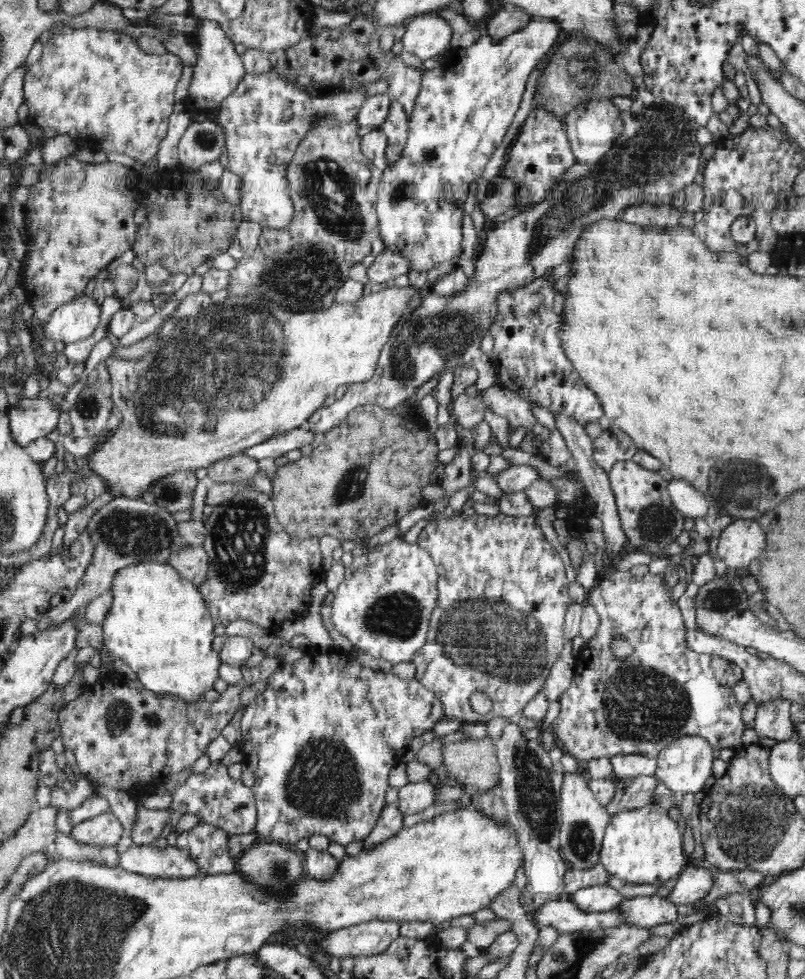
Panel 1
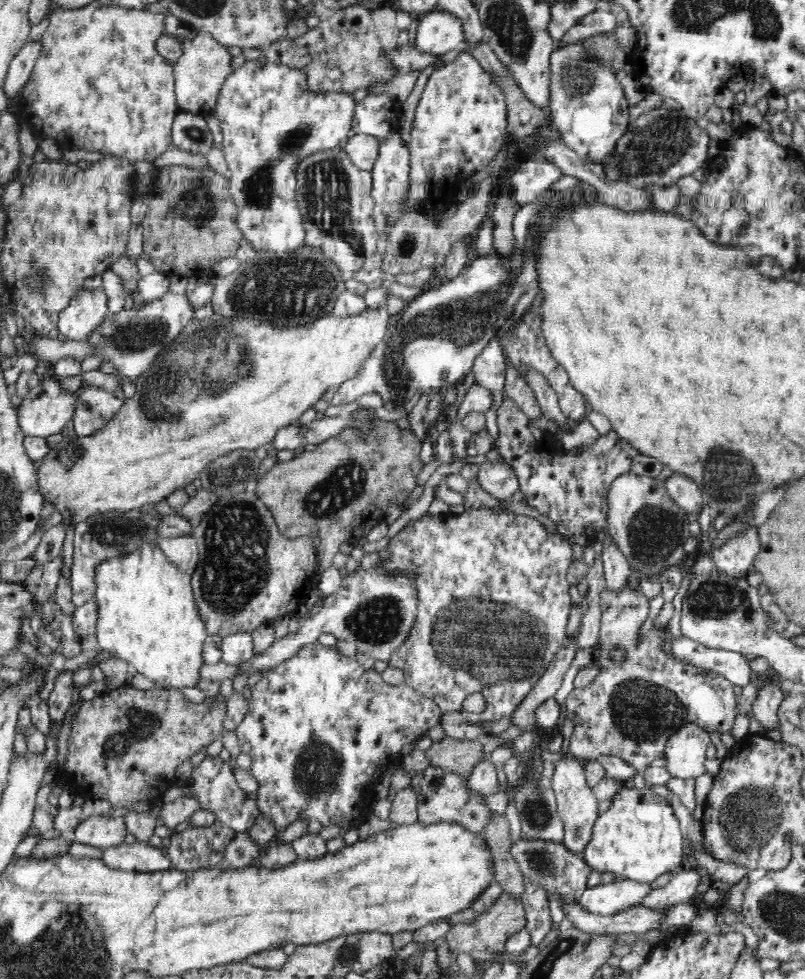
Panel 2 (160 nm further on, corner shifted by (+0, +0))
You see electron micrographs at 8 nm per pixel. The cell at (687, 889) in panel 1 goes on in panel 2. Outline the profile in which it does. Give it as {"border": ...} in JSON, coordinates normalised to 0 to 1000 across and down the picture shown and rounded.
{"border":[[[850,884],[827,904],[812,907],[796,923],[812,931],[842,923],[866,922],[867,905],[876,898],[868,887]]]}

